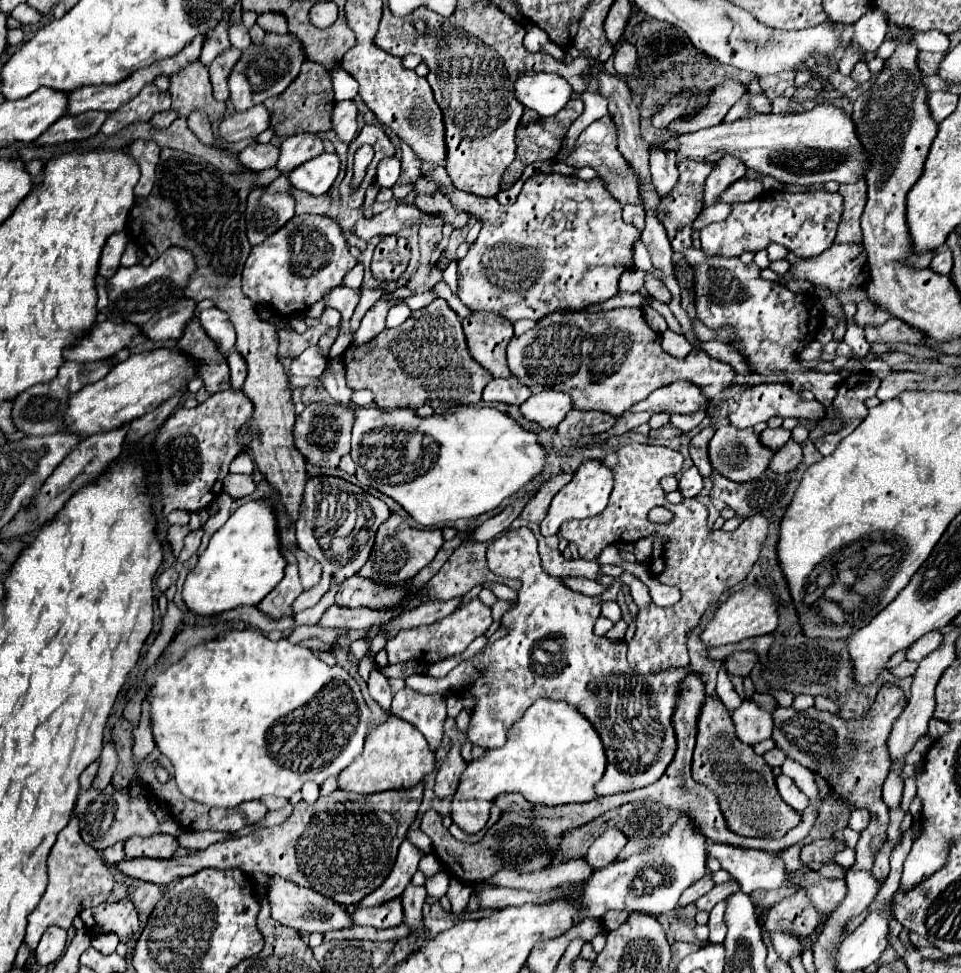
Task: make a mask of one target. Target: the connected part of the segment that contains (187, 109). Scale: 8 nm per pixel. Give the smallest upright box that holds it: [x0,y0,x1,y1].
[169,61,225,121]

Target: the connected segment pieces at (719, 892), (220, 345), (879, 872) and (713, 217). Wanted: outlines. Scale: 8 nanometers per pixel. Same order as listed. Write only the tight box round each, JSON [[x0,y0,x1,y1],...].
[[695,879,741,911],[199,307,235,353],[873,837,901,883],[695,203,731,231]]

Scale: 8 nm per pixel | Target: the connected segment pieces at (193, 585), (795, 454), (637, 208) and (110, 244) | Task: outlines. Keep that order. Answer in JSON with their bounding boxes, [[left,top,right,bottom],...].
[[183,499,285,617],[769,439,803,473],[623,205,645,231],[99,231,129,277]]

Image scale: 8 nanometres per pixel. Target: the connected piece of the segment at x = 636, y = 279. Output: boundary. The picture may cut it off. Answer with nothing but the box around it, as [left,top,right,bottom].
[619,269,645,293]

